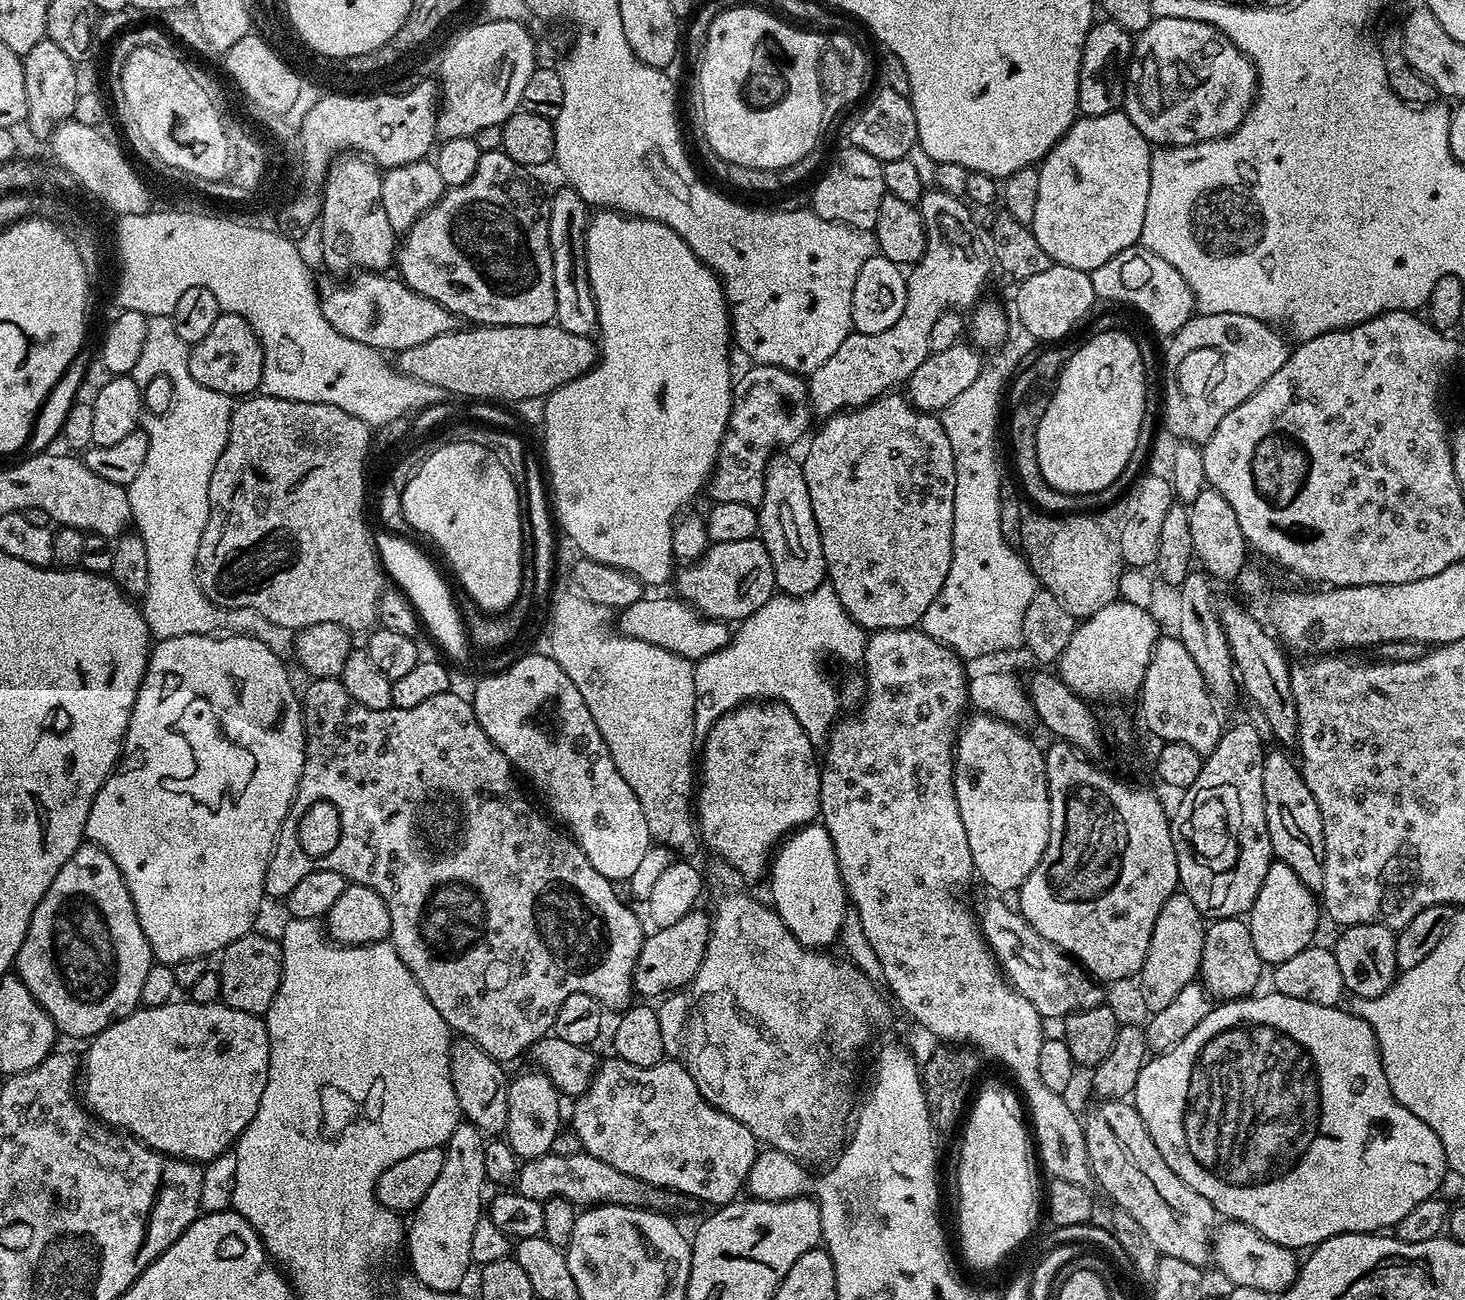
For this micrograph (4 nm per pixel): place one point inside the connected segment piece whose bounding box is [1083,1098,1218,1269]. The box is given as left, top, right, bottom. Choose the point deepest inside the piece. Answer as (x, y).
(1179, 1222)

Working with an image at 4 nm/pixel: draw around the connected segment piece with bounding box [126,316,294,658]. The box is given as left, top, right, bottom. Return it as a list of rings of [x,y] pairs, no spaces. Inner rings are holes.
[[[150,316],[142,355],[138,357],[138,366],[134,366],[130,374],[141,386],[159,376],[166,377],[170,386],[174,386],[170,410],[143,421],[143,431],[148,433],[146,462],[142,465],[138,478],[126,485],[132,524],[135,531],[139,532],[142,542],[146,542],[146,562],[150,566],[148,595],[142,600],[144,621],[148,623],[148,631],[156,640],[183,636],[245,636],[262,642],[274,655],[288,658],[294,652],[293,629],[278,626],[278,622],[270,622],[266,614],[258,614],[258,610],[253,608],[224,608],[200,589],[196,575],[196,555],[210,518],[210,478],[214,474],[214,466],[218,466],[218,458],[222,458],[222,450],[226,450],[234,400],[233,397],[218,390],[210,390],[210,386],[202,386],[202,382],[197,382],[194,374],[190,374],[189,351],[190,345],[178,338],[178,330],[174,330],[171,316]]]

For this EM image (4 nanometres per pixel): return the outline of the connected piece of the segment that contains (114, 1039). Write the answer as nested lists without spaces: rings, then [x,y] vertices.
[[[190,998],[185,1004],[173,1002],[157,1008],[139,1007],[126,1018],[114,1022],[106,1030],[91,1037],[87,1041],[88,1049],[82,1056],[82,1100],[89,1112],[98,1120],[104,1121],[109,1128],[140,1140],[147,1148],[162,1152],[168,1157],[179,1157],[195,1162],[209,1162],[218,1158],[223,1152],[229,1151],[240,1139],[246,1126],[258,1114],[258,1102],[262,1102],[262,1090],[266,1090],[268,1067],[270,1066],[270,1038],[267,1023],[254,1014],[246,1014],[242,1010],[234,1010],[229,1004],[217,1002],[214,1004],[195,1004]]]

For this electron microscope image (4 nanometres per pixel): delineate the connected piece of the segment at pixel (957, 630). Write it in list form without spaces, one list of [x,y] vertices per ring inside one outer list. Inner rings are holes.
[[[993,366],[985,367],[978,374],[973,385],[967,388],[964,393],[958,394],[958,398],[954,398],[954,402],[950,402],[950,406],[946,406],[944,411],[939,413],[942,426],[946,430],[946,438],[950,438],[950,450],[954,450],[954,462],[956,463],[952,561],[950,562],[950,574],[946,574],[946,582],[942,582],[942,590],[938,590],[938,598],[934,598],[934,602],[930,602],[930,610],[926,610],[926,614],[920,619],[919,627],[930,638],[934,638],[939,644],[945,644],[957,656],[968,662],[978,659],[979,656],[992,656],[995,652],[1008,652],[1011,648],[1016,647],[1019,649],[1023,645],[1022,618],[1026,618],[1026,606],[1030,606],[1030,598],[1034,598],[1034,594],[1038,590],[1036,575],[1030,570],[1028,561],[1013,545],[1013,549],[1008,545],[1008,540],[1004,537],[1004,528],[1000,525],[1000,456],[996,453],[996,419],[1000,416],[1000,399],[1004,396],[1004,384],[1006,384],[1006,378],[998,370]]]

